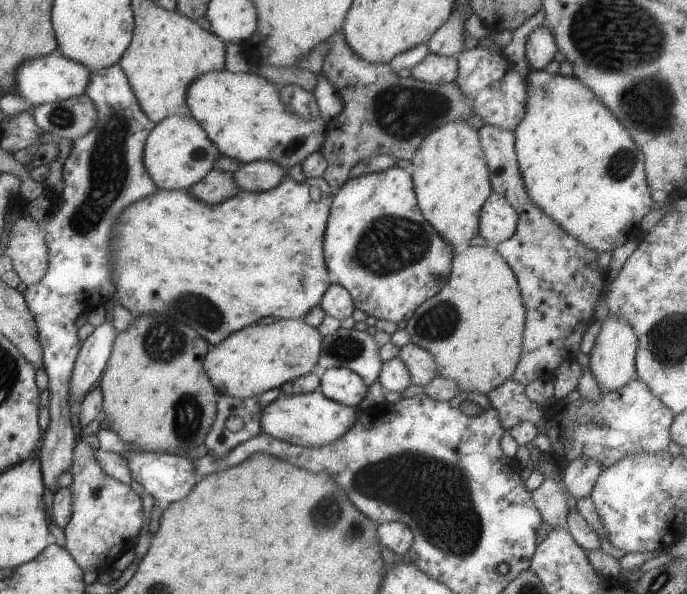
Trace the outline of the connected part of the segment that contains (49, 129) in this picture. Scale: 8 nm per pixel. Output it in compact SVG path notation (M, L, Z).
M84 92L62 101L37 105L31 114L42 132L71 141L89 132L96 121L95 105Z

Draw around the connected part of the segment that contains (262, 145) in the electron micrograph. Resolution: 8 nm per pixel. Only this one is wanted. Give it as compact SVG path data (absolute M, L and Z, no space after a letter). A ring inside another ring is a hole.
M225 69L218 71L204 72L203 74L197 75L188 85L185 91L185 102L189 107L190 115L197 121L197 124L201 125L201 128L205 131L207 138L217 147L217 150L223 156L229 156L239 160L242 163L248 163L256 160L270 160L271 162L281 165L283 168L291 168L296 162L301 162L308 154L313 151L319 150L321 143L323 142L327 124L319 116L315 121L302 121L299 117L295 117L294 114L286 111L286 108L282 105L279 93L279 87L273 84L271 81L265 80L260 75L257 75L254 70L247 73L234 73Z

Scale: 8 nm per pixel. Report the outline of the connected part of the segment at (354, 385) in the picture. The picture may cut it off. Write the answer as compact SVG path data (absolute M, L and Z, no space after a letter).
M331 367L321 371L318 390L329 400L358 407L368 386L364 380L347 367Z

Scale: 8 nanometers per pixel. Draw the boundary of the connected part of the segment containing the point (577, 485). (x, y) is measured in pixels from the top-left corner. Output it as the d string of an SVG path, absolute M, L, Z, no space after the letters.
M579 457L568 462L561 481L566 491L577 500L588 496L601 471L602 466L594 458Z

